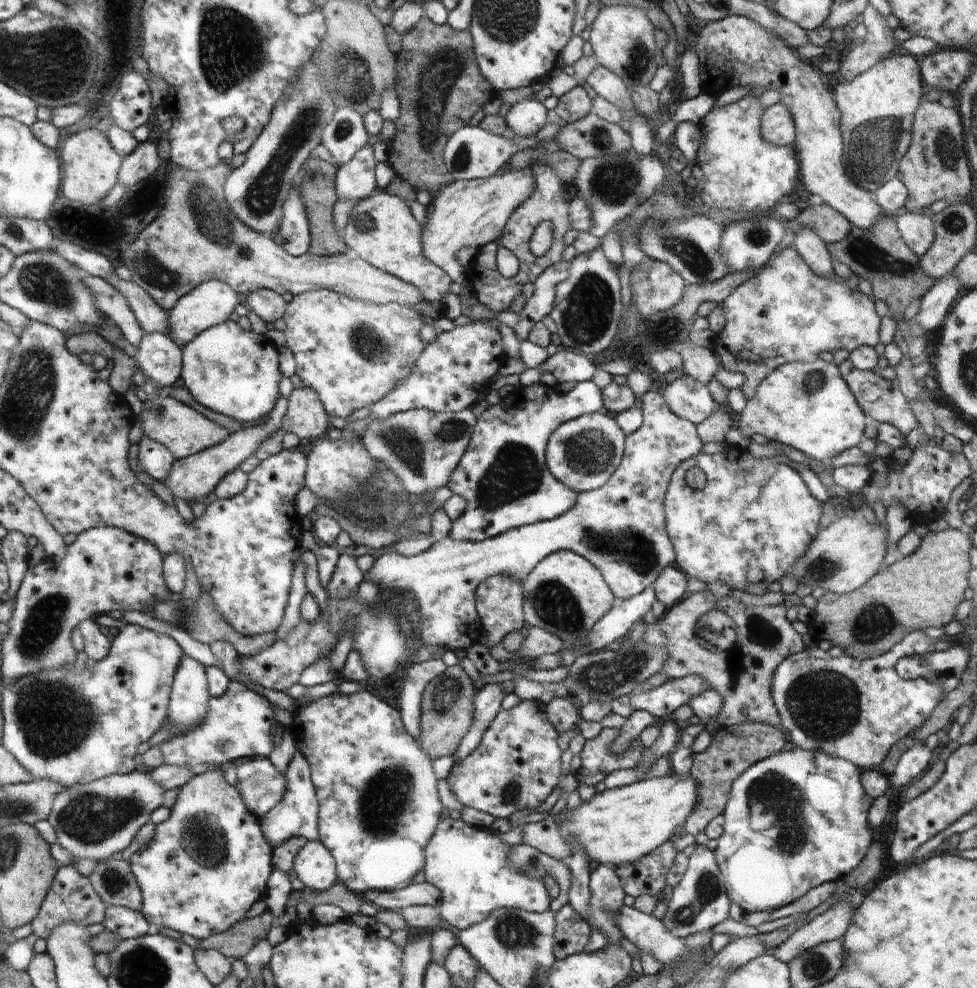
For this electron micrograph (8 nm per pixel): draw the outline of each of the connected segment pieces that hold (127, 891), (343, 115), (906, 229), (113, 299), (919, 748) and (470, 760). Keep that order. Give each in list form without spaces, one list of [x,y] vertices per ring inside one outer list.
[[[105,859],[90,875],[98,894],[108,905],[122,906],[144,913],[145,896],[131,861]]]
[[[340,107],[324,128],[321,144],[339,168],[356,157],[366,146],[369,138],[361,113],[354,112],[354,109],[348,107]]]
[[[906,210],[895,222],[904,242],[918,257],[932,246],[935,238],[932,217]]]
[[[87,274],[86,284],[97,294],[98,308],[102,308],[121,328],[124,337],[139,349],[146,332],[126,296],[118,288],[114,288],[108,279],[102,277]]]
[[[922,742],[903,753],[890,778],[894,781],[894,786],[906,788],[914,779],[917,779],[929,767],[932,751]]]
[[[523,700],[508,710],[500,709],[480,744],[462,762],[453,764],[446,782],[460,804],[494,818],[509,818],[517,811],[534,810],[555,789],[560,778],[558,736],[540,704]]]

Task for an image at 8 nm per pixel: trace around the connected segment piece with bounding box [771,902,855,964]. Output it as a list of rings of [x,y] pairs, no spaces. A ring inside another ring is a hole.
[[[849,902],[836,903],[824,914],[812,918],[808,924],[804,923],[771,953],[778,960],[790,964],[790,960],[804,950],[826,941],[842,940],[854,912]]]

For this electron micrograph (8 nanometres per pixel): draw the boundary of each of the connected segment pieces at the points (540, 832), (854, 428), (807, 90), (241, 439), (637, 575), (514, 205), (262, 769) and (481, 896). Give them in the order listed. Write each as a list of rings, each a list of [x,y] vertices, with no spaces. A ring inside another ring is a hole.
[[[551,815],[542,821],[525,824],[521,834],[524,843],[528,846],[532,845],[546,856],[552,857],[552,860],[567,862],[571,856],[571,850],[563,841],[563,836],[557,825],[554,824]]]
[[[823,359],[814,360],[814,362],[796,361],[777,368],[761,383],[757,395],[746,400],[744,410],[735,417],[735,426],[738,426],[742,435],[749,440],[754,434],[762,434],[770,441],[792,446],[804,452],[815,461],[828,463],[834,455],[845,451],[848,446],[856,447],[862,440],[862,430],[866,424],[864,413],[836,363]]]
[[[730,15],[717,21],[706,24],[698,36],[696,45],[693,46],[699,60],[699,69],[702,80],[702,88],[705,92],[719,97],[725,88],[734,88],[737,85],[748,85],[753,93],[764,94],[766,90],[780,92],[780,104],[788,108],[792,114],[792,122],[795,128],[795,151],[798,152],[798,160],[801,160],[802,184],[810,194],[816,194],[822,198],[823,203],[837,209],[850,224],[860,230],[870,229],[884,215],[885,209],[878,204],[875,193],[865,186],[857,183],[845,172],[844,163],[844,138],[840,138],[840,112],[834,104],[832,94],[826,90],[826,86],[820,80],[820,72],[812,68],[810,64],[802,62],[796,56],[796,50],[790,52],[790,48],[780,40],[780,37],[770,32],[765,26],[749,17]]]
[[[282,396],[280,400],[277,400],[277,404],[269,416],[266,416],[266,420],[262,420],[262,424],[246,425],[246,430],[236,432],[225,443],[188,458],[178,459],[178,462],[174,464],[174,472],[163,483],[174,497],[186,498],[190,502],[210,500],[226,476],[240,469],[246,459],[256,455],[265,443],[283,430],[283,420],[286,414],[288,414],[288,398]]]
[[[657,389],[641,396],[643,420],[642,426],[634,434],[625,438],[624,460],[604,487],[594,491],[580,493],[577,504],[564,515],[549,521],[540,521],[524,527],[506,531],[492,539],[484,538],[482,542],[458,542],[442,539],[434,541],[432,546],[417,554],[407,557],[397,552],[387,552],[376,559],[373,566],[365,573],[372,582],[379,586],[380,593],[387,589],[391,592],[414,592],[419,600],[419,617],[422,633],[420,636],[426,645],[449,648],[456,654],[463,654],[476,643],[476,624],[480,628],[480,620],[474,612],[474,588],[486,579],[497,574],[510,574],[516,580],[524,582],[537,564],[546,556],[558,551],[572,551],[596,565],[604,574],[605,580],[613,590],[617,601],[621,602],[634,595],[640,595],[652,586],[664,573],[666,567],[675,562],[675,550],[666,532],[666,512],[664,499],[671,476],[677,468],[696,454],[702,453],[703,441],[697,432],[697,425],[679,417],[666,404],[665,397]]]
[[[531,165],[524,170],[503,169],[499,174],[487,179],[451,179],[442,191],[438,192],[427,206],[428,218],[424,229],[424,251],[438,268],[443,268],[453,282],[466,287],[464,274],[454,274],[456,252],[464,246],[481,249],[493,243],[504,234],[512,214],[537,190],[537,177]]]
[[[255,757],[237,763],[238,784],[249,809],[258,816],[264,816],[284,796],[285,774],[280,774],[268,757]]]
[[[448,816],[438,823],[436,834],[429,840],[429,846],[425,848],[425,880],[440,890],[440,918],[449,928],[459,931],[480,924],[498,908],[538,914],[554,908],[554,898],[548,896],[543,881],[522,876],[506,864],[510,845],[504,844],[498,835],[491,827],[468,826],[464,821]]]

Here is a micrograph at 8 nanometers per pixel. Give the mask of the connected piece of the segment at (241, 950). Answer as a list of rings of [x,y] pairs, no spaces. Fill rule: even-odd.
[[[266,909],[260,916],[245,918],[226,932],[201,940],[200,947],[220,950],[227,957],[242,959],[260,938],[265,938],[274,918]]]

